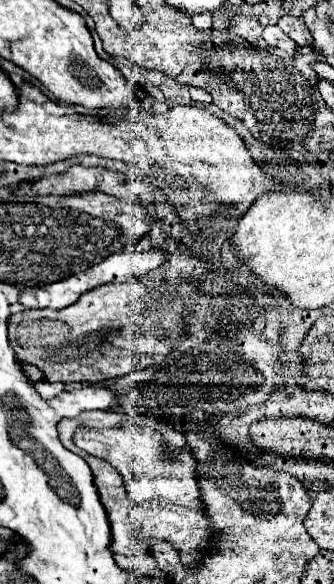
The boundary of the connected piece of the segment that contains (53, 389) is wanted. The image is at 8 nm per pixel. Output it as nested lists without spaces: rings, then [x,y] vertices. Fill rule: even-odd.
[[[37,382],[37,384],[33,384],[35,386],[35,390],[43,396],[43,398],[55,398],[57,394],[61,394],[63,392],[63,384],[53,384],[53,382]]]

